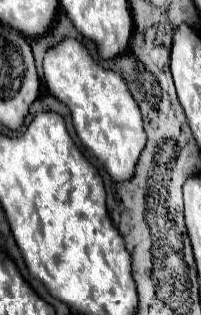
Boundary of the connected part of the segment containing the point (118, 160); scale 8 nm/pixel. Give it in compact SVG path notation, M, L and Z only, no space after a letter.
M64 39L44 55L44 77L50 93L66 103L72 113L74 129L86 147L108 171L112 181L132 179L136 161L146 145L140 109L132 99L124 79L112 69L100 67L88 49L76 39Z

